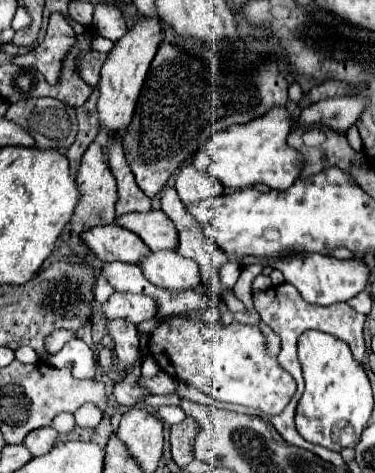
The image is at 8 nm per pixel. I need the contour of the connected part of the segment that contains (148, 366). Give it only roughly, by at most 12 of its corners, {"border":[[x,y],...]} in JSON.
{"border":[[149,354],[143,360],[141,372],[145,378],[153,378],[161,368]]}

